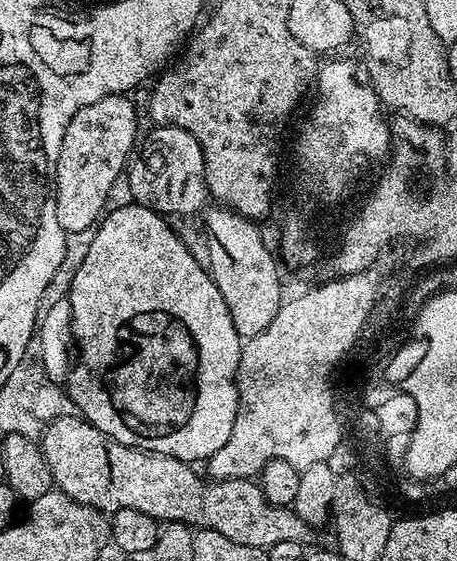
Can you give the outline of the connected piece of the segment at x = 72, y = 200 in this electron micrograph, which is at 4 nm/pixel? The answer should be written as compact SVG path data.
M126 94L100 98L100 102L92 102L92 106L81 108L72 122L68 122L68 130L64 130L64 142L60 146L60 158L56 162L54 189L56 218L68 234L94 228L101 221L108 208L106 199L109 198L118 175L127 171L128 161L139 139L137 116L140 112L137 107L134 108L130 99Z

